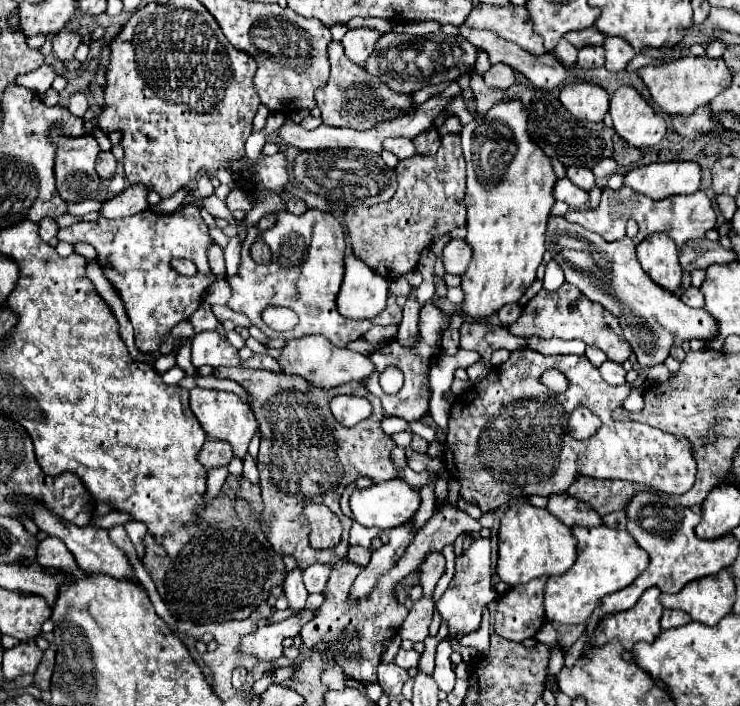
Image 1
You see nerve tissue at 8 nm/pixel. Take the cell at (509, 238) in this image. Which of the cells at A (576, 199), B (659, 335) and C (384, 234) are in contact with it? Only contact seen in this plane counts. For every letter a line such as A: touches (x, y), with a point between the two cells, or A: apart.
A: touches (552, 190)
B: touches (545, 232)
C: touches (466, 178)

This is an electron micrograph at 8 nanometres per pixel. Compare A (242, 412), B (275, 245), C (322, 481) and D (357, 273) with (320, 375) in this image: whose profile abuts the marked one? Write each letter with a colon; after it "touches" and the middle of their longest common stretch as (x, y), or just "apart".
A: apart
B: touches (321, 335)
C: touches (318, 385)
D: apart

